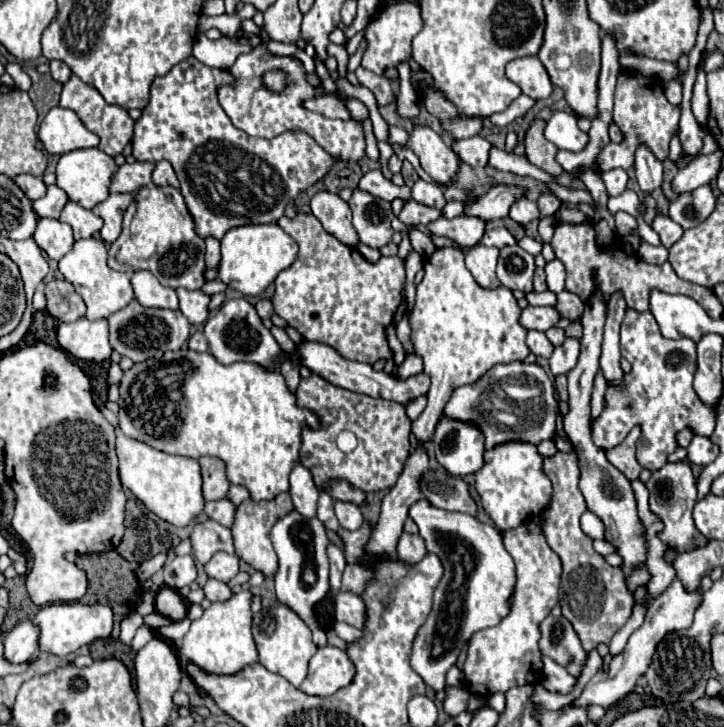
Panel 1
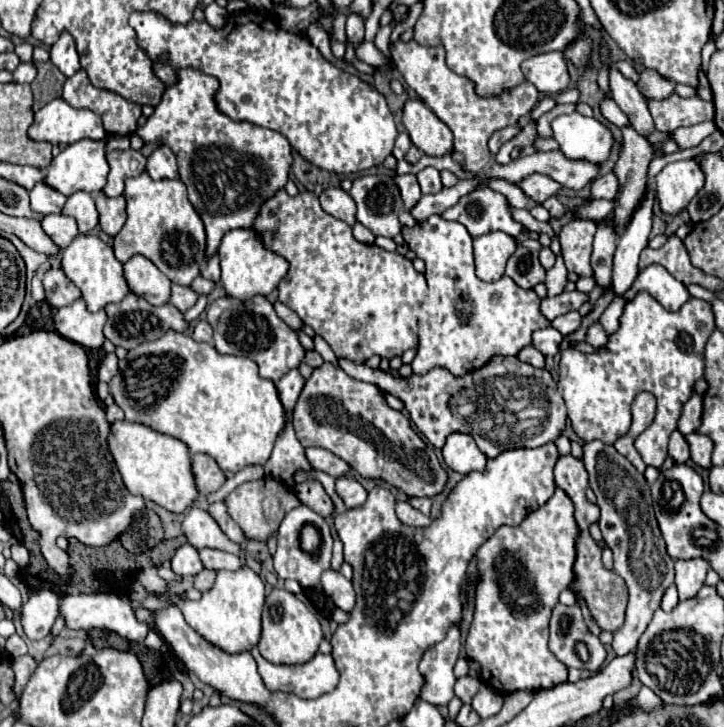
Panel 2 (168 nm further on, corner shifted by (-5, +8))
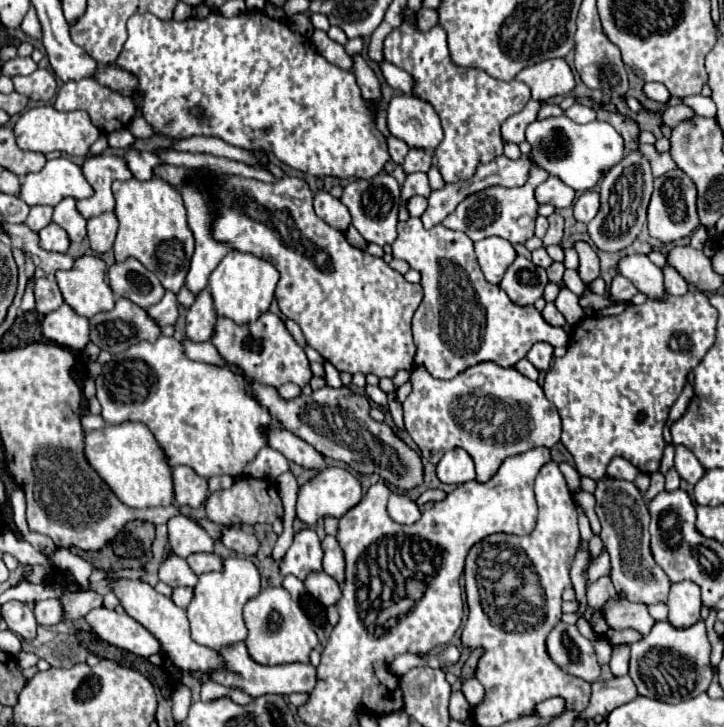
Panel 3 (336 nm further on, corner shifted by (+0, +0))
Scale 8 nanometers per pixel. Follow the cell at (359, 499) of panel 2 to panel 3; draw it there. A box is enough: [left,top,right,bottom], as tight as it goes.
[296,467,362,527]

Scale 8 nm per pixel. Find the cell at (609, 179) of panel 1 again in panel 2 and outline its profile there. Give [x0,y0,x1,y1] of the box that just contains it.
[591,171,619,199]

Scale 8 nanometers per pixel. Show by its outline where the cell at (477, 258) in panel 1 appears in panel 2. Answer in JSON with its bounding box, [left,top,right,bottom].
[473,231,517,281]

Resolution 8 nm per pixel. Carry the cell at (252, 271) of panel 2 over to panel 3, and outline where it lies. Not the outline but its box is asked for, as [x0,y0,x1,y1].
[208,249,280,325]

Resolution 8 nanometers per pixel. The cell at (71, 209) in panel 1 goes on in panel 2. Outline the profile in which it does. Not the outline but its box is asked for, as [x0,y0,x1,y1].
[63,191,99,233]

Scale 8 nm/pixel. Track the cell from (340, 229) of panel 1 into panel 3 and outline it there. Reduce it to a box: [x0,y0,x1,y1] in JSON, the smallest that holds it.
[314,191,350,231]

